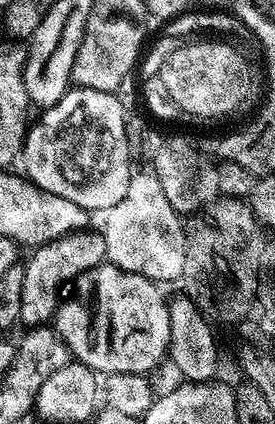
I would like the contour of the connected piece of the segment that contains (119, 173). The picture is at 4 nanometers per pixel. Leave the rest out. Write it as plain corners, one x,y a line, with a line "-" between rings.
71,88
60,102
46,107
40,113
43,115
30,123
23,139
21,163
27,181
45,192
53,192
53,196
65,196
65,200
73,200
73,204
89,212
113,208
113,204
125,196
133,173
133,152
125,136
127,114
119,103
119,96
115,92
97,92
93,88

